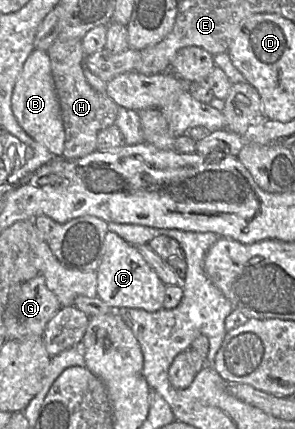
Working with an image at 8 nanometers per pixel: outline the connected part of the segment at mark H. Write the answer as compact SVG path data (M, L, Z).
M56 38L47 53L65 131L62 157L80 158L97 150L97 135L101 130L115 124L119 106L107 94L97 92L87 82L82 69L82 61L86 55L81 40Z

